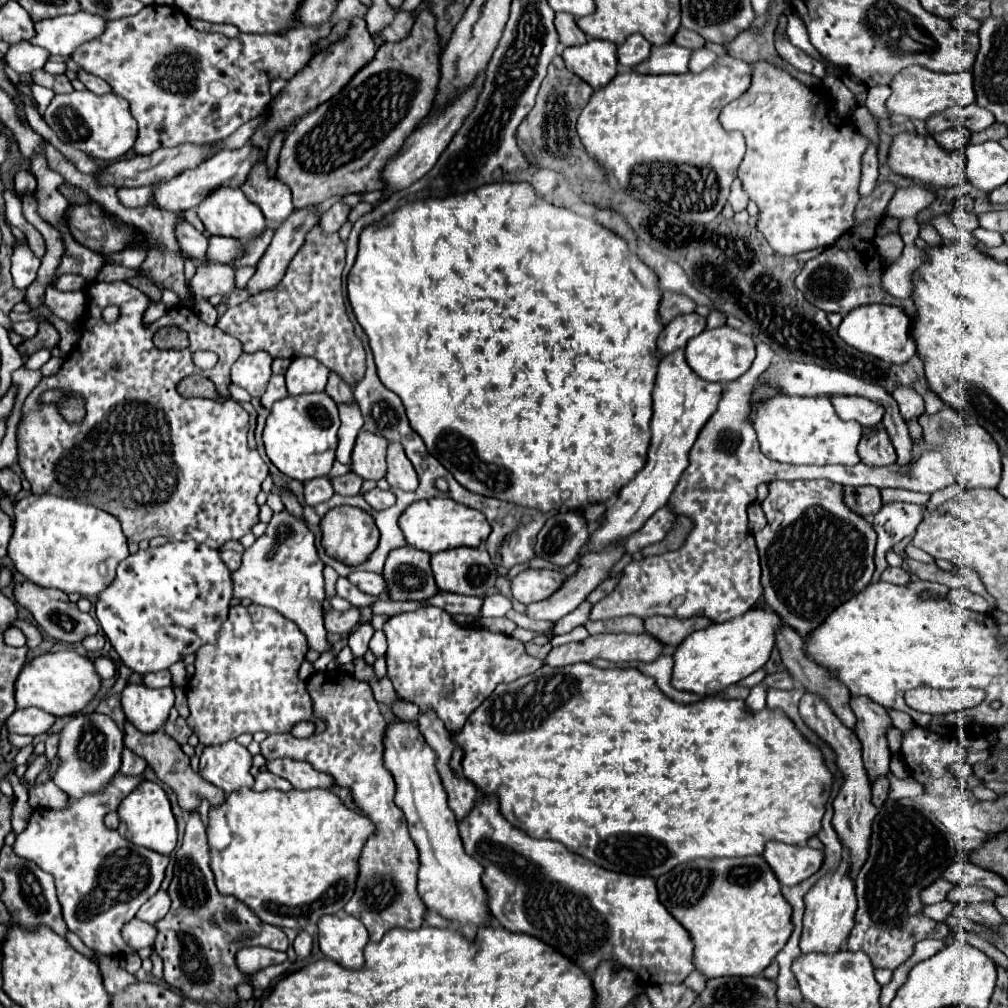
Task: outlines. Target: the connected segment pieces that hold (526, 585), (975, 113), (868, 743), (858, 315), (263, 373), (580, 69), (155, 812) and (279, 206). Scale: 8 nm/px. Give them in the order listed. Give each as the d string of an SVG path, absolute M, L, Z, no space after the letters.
M526 569L512 579L512 597L524 605L548 599L562 585L560 571Z
M972 103L968 107L948 107L946 111L940 111L932 117L928 117L926 119L926 131L930 135L938 135L938 133L942 133L946 129L954 129L958 125L962 125L970 131L984 131L994 121L996 119L992 117L992 113L988 109Z
M850 697L850 707L858 719L856 735L864 749L864 767L874 783L878 777L888 775L890 767L890 749L886 743L886 729L890 727L890 719L886 709L874 703L870 697Z
M882 303L856 307L852 313L844 315L838 327L840 339L844 339L850 347L856 347L858 351L884 359L888 363L906 363L916 353L916 343L908 331L910 331L908 315L900 307L882 305Z
M264 351L242 353L232 365L232 383L246 389L252 397L262 397L270 381L272 357Z
M588 39L584 45L566 47L562 53L564 65L590 87L598 89L616 75L616 45L610 41Z
M142 781L136 791L132 791L118 807L120 827L118 833L134 845L142 845L162 855L170 855L176 847L176 819L170 809L170 801L160 785Z
M260 161L256 165L256 171L252 171L252 175L244 183L242 191L248 197L248 201L252 201L254 205L260 207L260 211L266 219L284 221L294 211L288 187L284 183L268 177L264 161Z

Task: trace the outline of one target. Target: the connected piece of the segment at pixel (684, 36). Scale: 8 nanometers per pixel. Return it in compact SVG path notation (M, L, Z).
M680 27L678 33L672 37L672 43L682 45L682 47L688 47L688 49L700 49L700 47L704 47L706 41L696 31L690 31L690 29Z

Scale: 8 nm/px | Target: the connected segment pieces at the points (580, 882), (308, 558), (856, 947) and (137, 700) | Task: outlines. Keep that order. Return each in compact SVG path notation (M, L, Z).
M494 795L476 799L476 805L458 823L460 837L468 855L484 867L482 885L488 895L488 909L496 921L512 933L528 933L544 943L560 949L586 971L592 973L600 961L612 959L632 969L644 985L652 983L682 983L692 971L692 939L664 905L656 899L656 883L652 877L636 877L626 873L606 871L592 861L570 853L562 843L550 839L532 839L522 829L510 825L500 813L500 803Z
M288 511L274 513L268 529L246 549L242 567L232 573L234 597L250 599L256 605L272 607L286 619L294 621L308 637L310 649L318 653L330 649L324 629L324 563L320 561L314 545L314 535L304 521L292 517Z
M888 799L872 825L870 857L854 879L858 909L856 927L846 941L848 951L864 951L874 967L894 971L910 959L918 941L948 939L950 925L924 915L920 891L940 879L958 859L960 847L938 819L930 819L914 799Z
M128 685L122 691L122 711L126 715L126 721L142 733L156 733L164 729L172 707L172 687L148 689L144 685Z

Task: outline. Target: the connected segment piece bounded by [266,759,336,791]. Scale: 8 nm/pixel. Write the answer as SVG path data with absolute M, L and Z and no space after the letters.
M274 759L266 763L268 771L284 777L292 783L294 789L330 789L334 787L334 779L328 773L316 771L310 763L304 761L292 761L292 759Z

